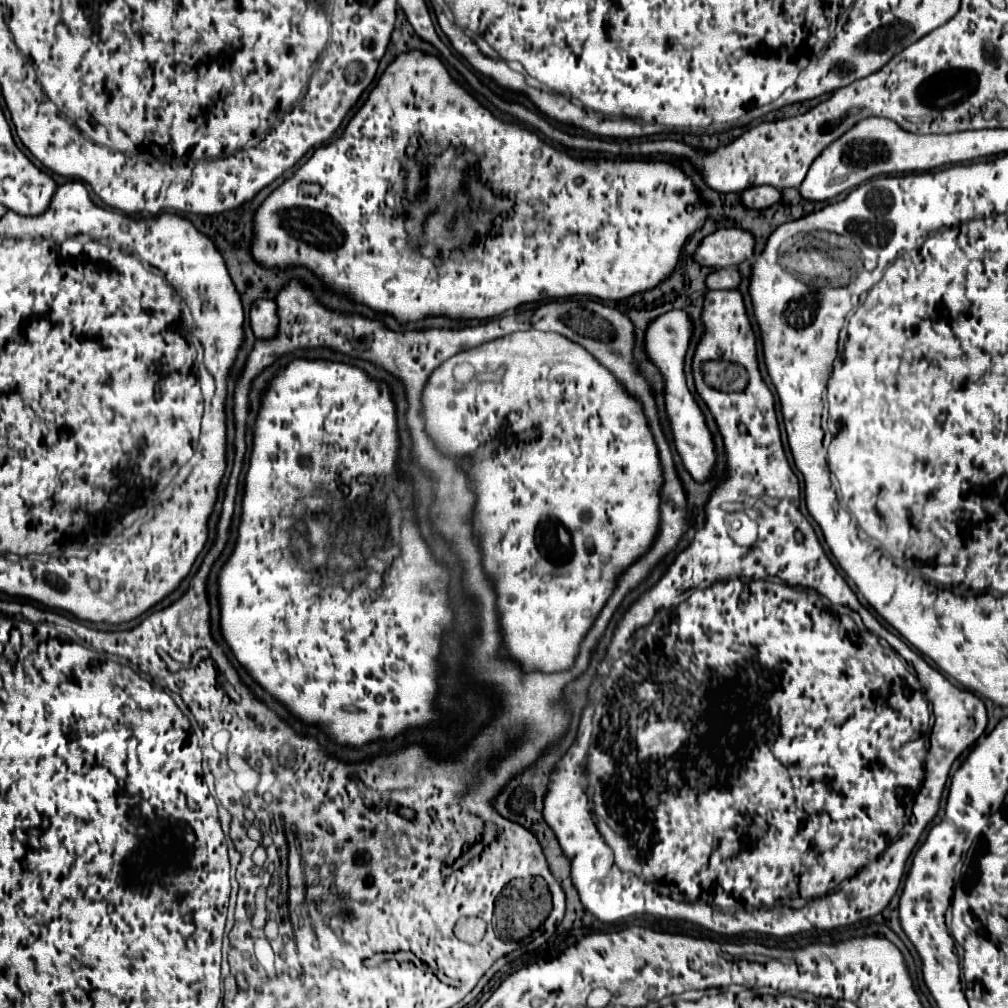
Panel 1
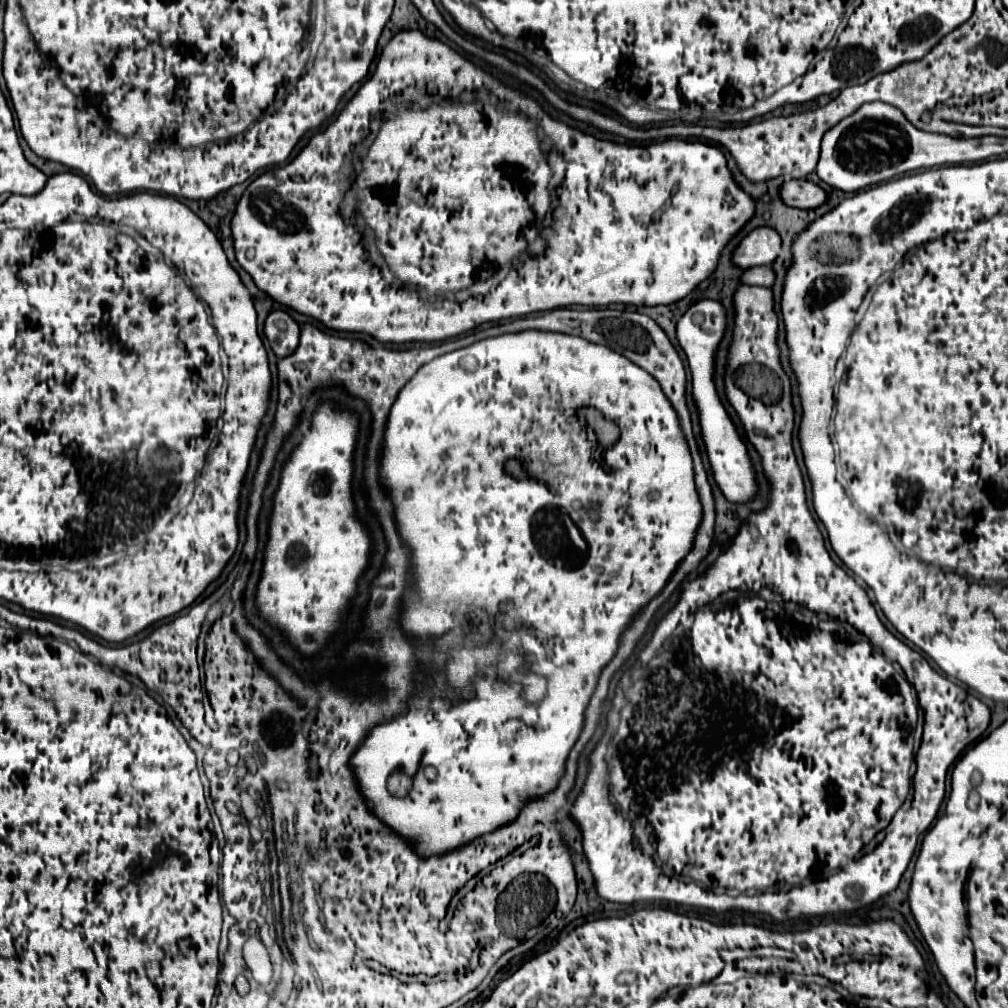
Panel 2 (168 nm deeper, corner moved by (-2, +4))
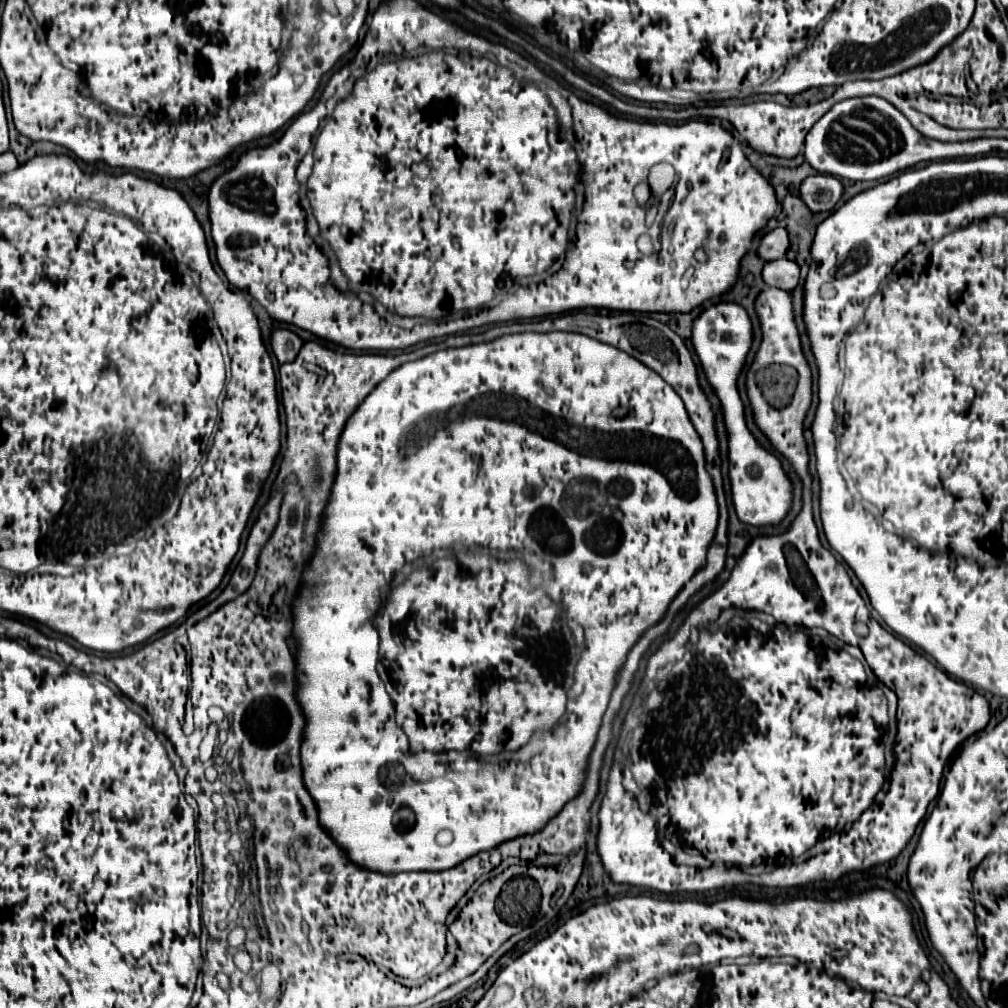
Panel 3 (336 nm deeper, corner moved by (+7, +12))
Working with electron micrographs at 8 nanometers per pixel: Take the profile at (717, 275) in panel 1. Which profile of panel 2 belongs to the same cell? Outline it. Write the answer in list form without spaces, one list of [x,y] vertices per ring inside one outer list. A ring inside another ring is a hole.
[[[755,266],[749,268],[743,274],[743,284],[753,284],[753,286],[767,286],[771,288],[775,284],[775,270],[771,266]]]

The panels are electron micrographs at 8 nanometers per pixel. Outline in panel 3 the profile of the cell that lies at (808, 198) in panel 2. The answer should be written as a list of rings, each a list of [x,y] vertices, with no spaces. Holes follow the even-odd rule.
[[[826,174],[808,176],[800,184],[800,198],[812,212],[826,212],[836,206],[842,196],[842,184]]]

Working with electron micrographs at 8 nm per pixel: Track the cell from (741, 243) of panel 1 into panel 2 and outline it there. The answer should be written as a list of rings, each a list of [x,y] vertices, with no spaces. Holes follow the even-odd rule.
[[[755,228],[743,238],[733,254],[733,262],[741,268],[773,264],[781,252],[781,236],[773,228]]]

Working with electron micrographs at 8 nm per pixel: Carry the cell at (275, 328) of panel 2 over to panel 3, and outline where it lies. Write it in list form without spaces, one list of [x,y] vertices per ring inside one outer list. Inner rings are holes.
[[[276,328],[270,334],[270,346],[272,346],[272,352],[278,358],[278,362],[284,364],[284,362],[292,362],[296,358],[296,354],[300,352],[302,340],[298,334],[294,334],[288,328]]]

